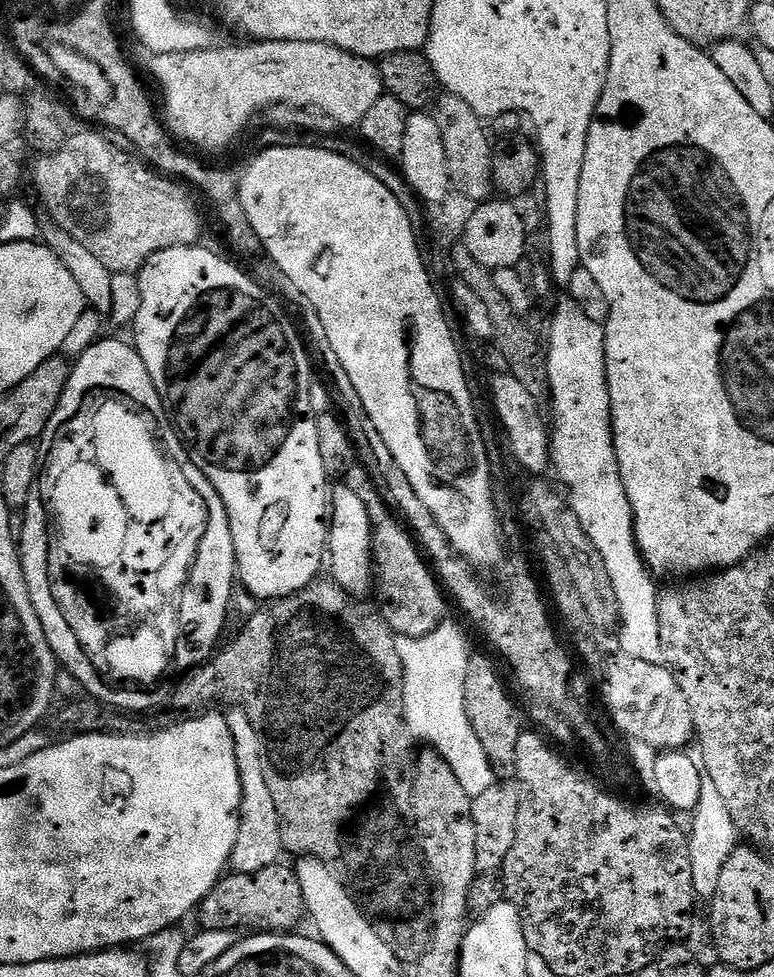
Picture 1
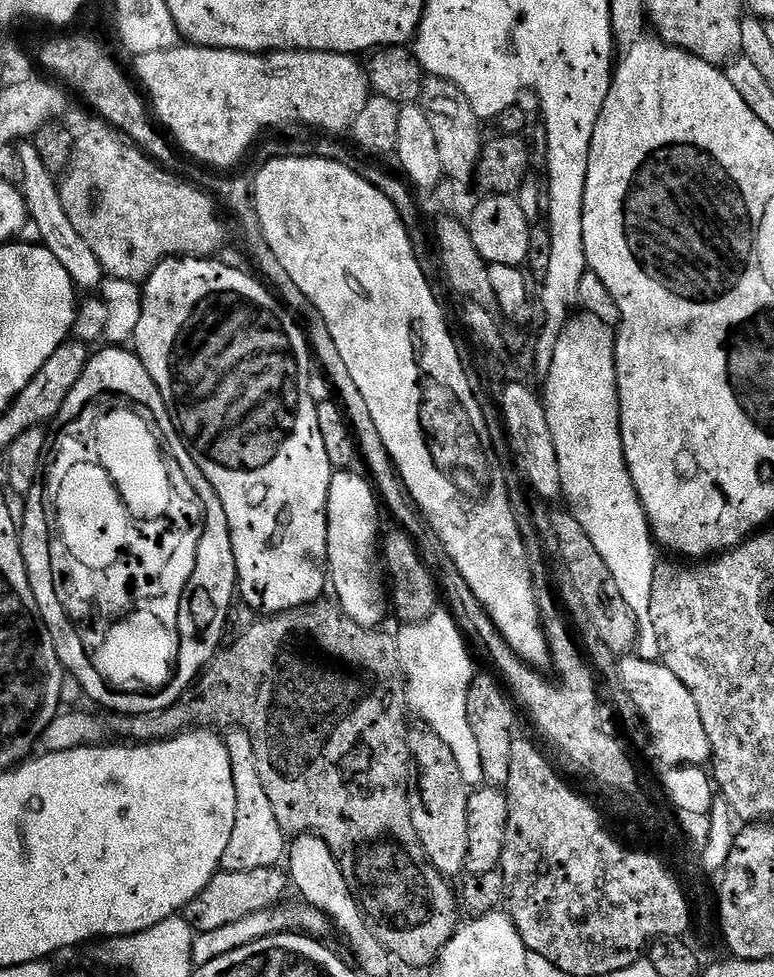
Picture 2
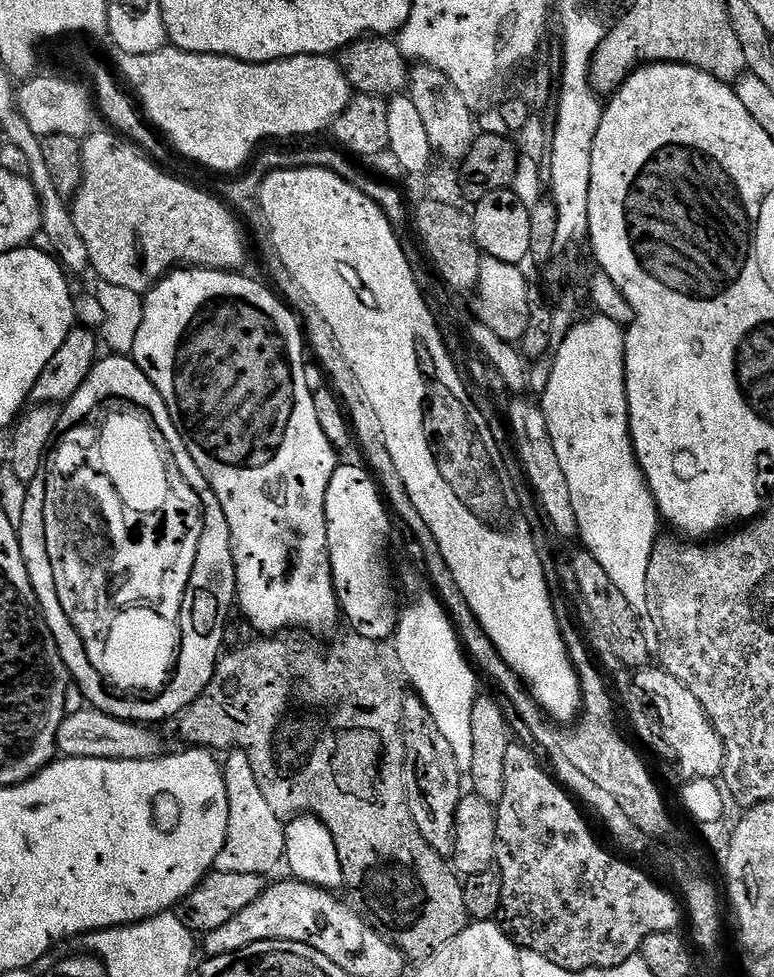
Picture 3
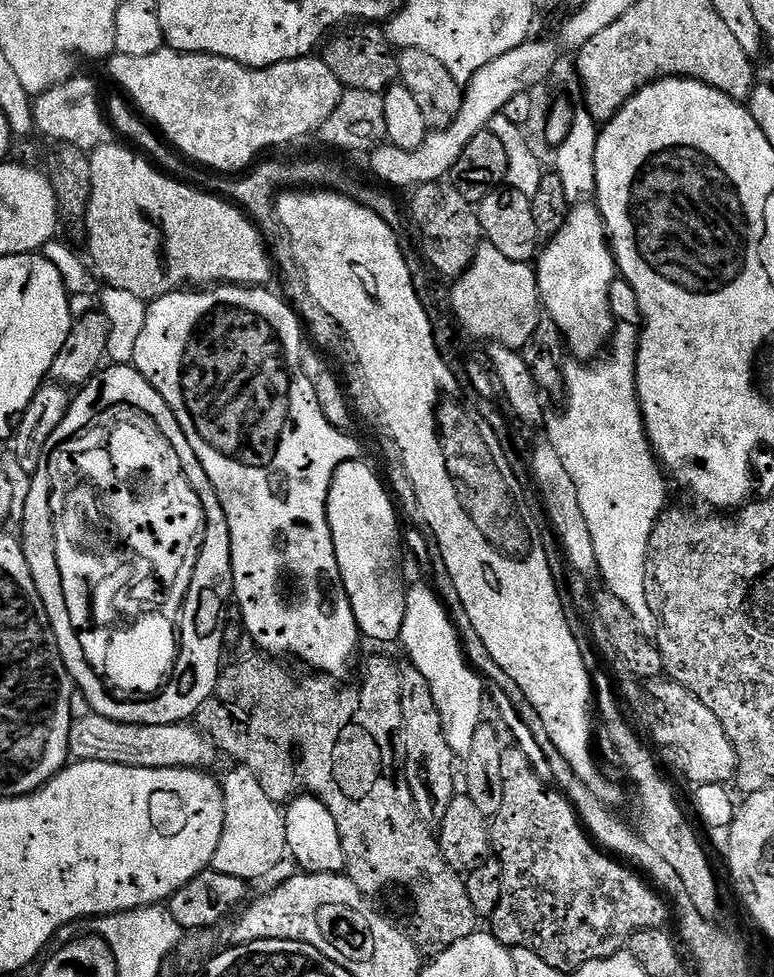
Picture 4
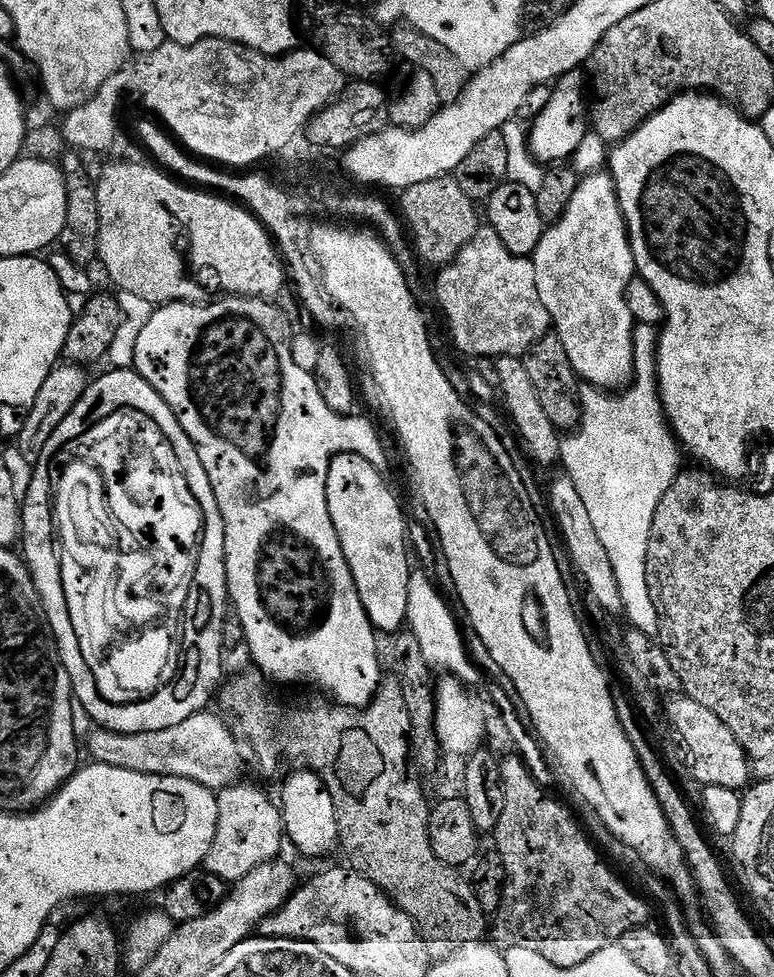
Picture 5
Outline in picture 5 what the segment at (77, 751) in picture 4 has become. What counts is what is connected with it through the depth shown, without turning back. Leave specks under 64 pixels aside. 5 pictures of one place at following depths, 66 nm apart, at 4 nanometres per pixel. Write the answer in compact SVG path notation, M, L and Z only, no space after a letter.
M212 710L194 714L186 718L186 722L178 722L178 726L170 726L166 730L138 734L115 732L99 726L91 730L86 752L98 764L118 766L118 770L134 770L138 774L190 778L190 782L198 782L213 790L241 783L243 777L240 775L244 772L245 749L231 728Z

